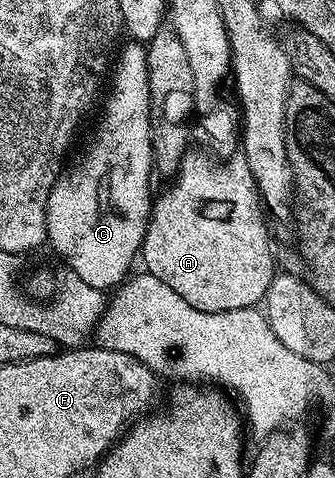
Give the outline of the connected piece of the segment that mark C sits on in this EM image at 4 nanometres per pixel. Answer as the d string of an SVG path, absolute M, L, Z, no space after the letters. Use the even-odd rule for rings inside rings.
M133 40L127 43L117 51L112 66L114 87L106 103L105 98L101 103L102 119L82 159L70 171L67 169L54 178L46 209L48 246L70 265L71 275L103 292L109 291L109 286L118 288L127 281L130 265L139 257L152 209L152 101L147 47Z

